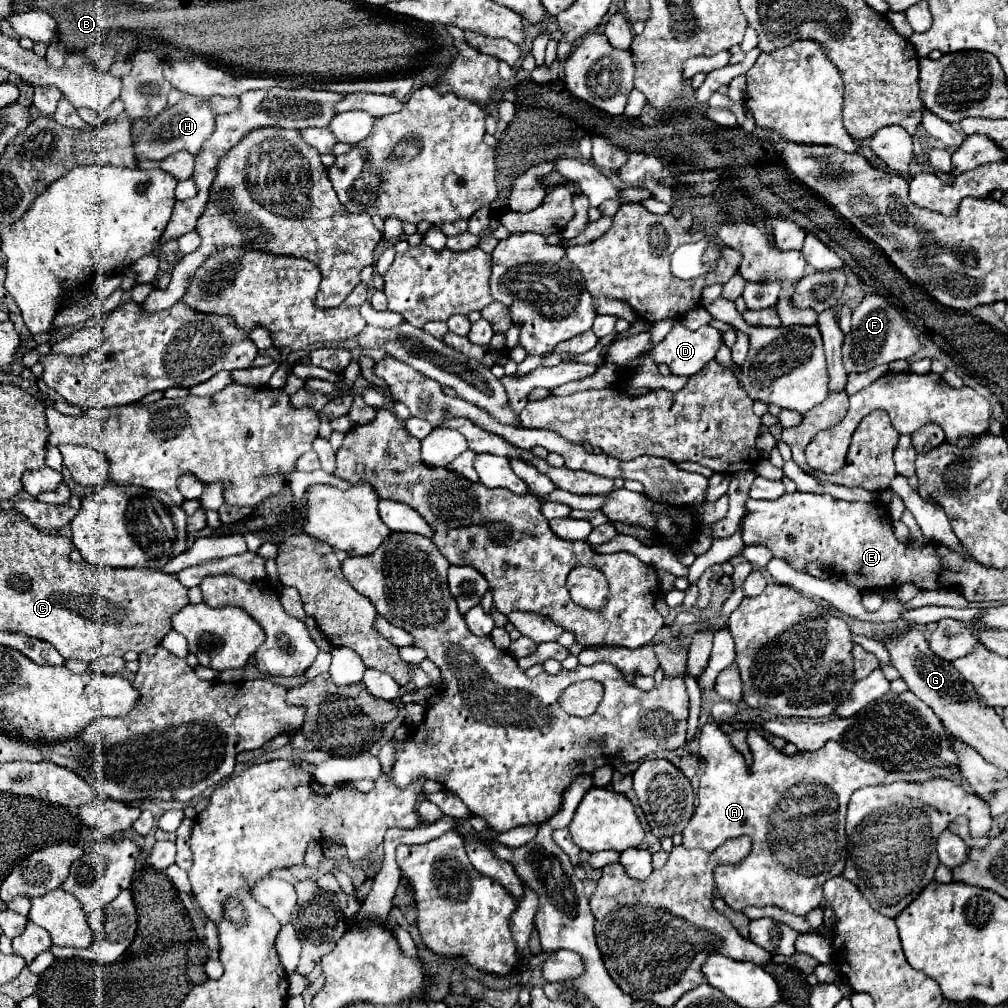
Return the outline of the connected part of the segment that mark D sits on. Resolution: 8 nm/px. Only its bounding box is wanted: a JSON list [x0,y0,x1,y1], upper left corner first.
[647,322,723,376]

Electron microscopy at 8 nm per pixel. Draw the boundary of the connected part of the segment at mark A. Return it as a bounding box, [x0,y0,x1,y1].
[681,728,885,916]

